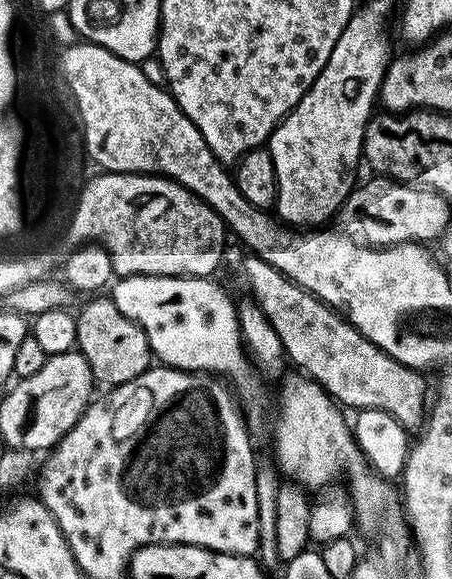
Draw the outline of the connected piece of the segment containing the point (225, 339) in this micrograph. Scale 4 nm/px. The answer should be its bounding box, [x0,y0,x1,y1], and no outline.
[111,274,263,403]

